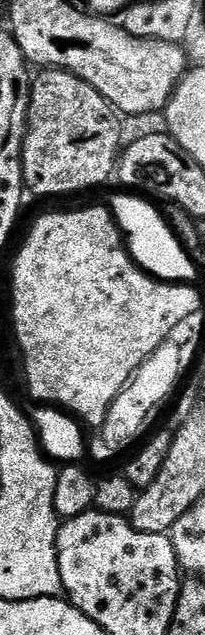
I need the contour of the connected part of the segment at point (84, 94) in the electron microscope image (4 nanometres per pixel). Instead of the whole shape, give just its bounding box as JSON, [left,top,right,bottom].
[21,68,119,194]

